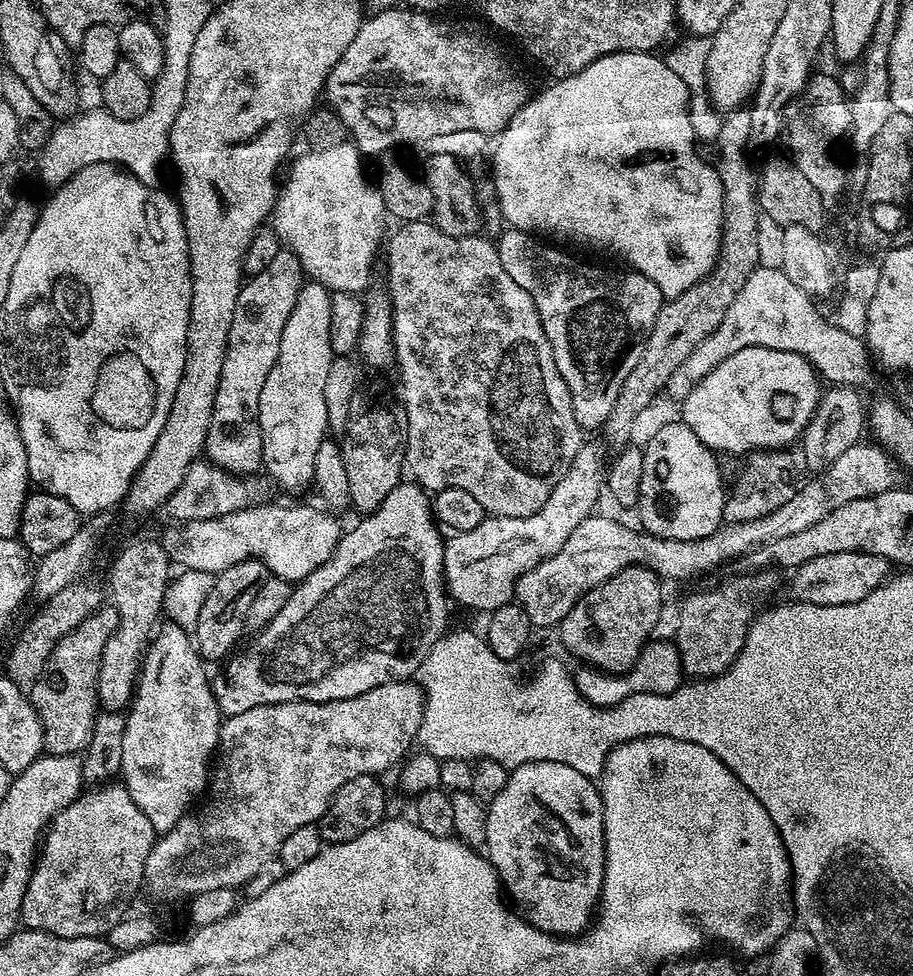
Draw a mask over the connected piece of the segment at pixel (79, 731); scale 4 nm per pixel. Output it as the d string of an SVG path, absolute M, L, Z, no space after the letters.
M102 606L54 646L44 673L30 689L30 699L44 727L44 746L54 756L75 756L88 747L98 715L96 683L102 650L118 626L118 610Z

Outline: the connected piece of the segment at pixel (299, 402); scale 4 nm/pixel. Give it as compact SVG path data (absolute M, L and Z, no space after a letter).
M315 282L305 283L298 294L298 302L294 310L290 312L290 318L286 320L286 327L282 330L282 342L278 345L278 362L274 362L274 370L266 377L266 383L262 387L262 394L259 395L258 401L258 422L261 426L262 438L262 456L263 471L268 471L278 483L284 488L304 488L313 483L312 475L314 474L314 458L318 454L318 446L326 439L326 433L329 431L328 419L326 418L326 378L329 376L330 366L334 353L332 351L332 293L323 288L321 284Z

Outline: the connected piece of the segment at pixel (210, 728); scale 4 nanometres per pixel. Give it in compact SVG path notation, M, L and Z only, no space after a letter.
M168 620L164 623L161 623L157 627L152 640L149 641L147 650L143 655L141 661L141 670L137 679L137 686L134 690L134 697L131 701L131 704L129 705L129 712L125 715L122 736L122 766L120 768L122 783L134 800L135 805L138 806L140 810L142 810L143 814L146 815L146 818L149 818L150 824L154 826L158 834L169 832L169 830L172 829L173 826L176 825L183 816L187 815L187 812L193 807L192 802L203 792L206 786L210 758L212 756L213 759L213 756L219 747L222 713L219 706L217 705L216 694L212 682L209 682L204 667L206 667L205 661L195 648L195 643L193 642L191 635L185 631L184 628L178 626L172 621Z

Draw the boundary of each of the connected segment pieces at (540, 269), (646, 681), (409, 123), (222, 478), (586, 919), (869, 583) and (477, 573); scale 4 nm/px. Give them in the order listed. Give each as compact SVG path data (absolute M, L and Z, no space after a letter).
M517 228L504 230L496 249L506 274L510 274L536 304L558 374L562 374L570 390L574 418L578 418L581 429L603 429L610 410L614 410L614 402L618 402L622 382L626 382L630 370L634 370L638 358L642 358L654 318L658 318L658 310L665 302L664 293L641 272L615 272L612 268L587 264L563 252L568 251L563 247L553 246Z
M654 638L645 644L634 666L627 673L603 672L591 665L583 665L580 669L575 669L573 676L579 693L597 708L611 708L634 693L674 693L684 682L681 656L675 643L670 640L668 642L659 640L659 638Z
M407 6L388 8L377 16L369 15L360 25L354 42L346 46L342 58L338 58L330 70L328 81L324 83L323 99L327 107L342 118L349 137L365 157L388 152L399 144L420 146L428 138L458 130L498 134L517 110L528 103L527 82L486 37L436 19L440 18Z
M198 459L190 466L182 486L178 486L178 490L174 490L174 494L168 499L166 511L168 511L169 521L183 522L218 518L222 514L234 514L243 508L263 504L266 500L264 484L260 480L255 480L256 478L252 474L233 475L207 459Z
M527 760L508 773L506 786L502 786L500 793L487 805L486 818L486 855L500 875L503 891L510 897L511 903L518 909L528 923L538 930L549 932L552 936L567 936L569 938L581 935L591 925L594 919L594 909L600 903L602 878L604 877L604 803L600 797L599 787L594 783L593 777L578 774L578 770L566 766L562 762L546 762L545 760Z
M865 552L822 554L822 558L810 558L810 562L795 569L794 576L796 576L797 601L806 604L842 606L850 602L862 602L866 594L887 584L890 579L890 565L886 558L878 554Z
M586 442L574 454L570 470L562 474L558 486L546 498L542 510L522 518L489 515L482 526L447 537L444 546L444 587L451 599L476 612L491 614L499 607L513 603L516 583L534 566L558 554L566 538L587 516L597 511L600 492L606 488L606 448L603 443Z

